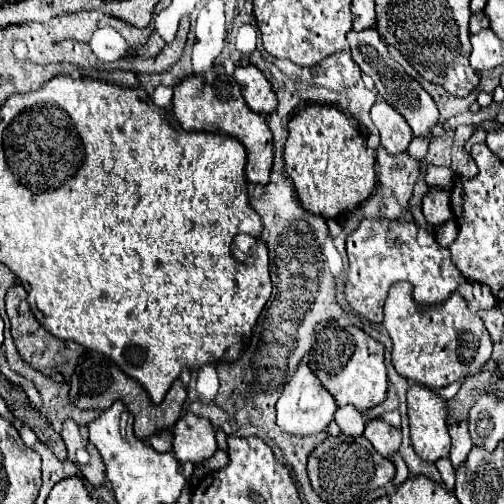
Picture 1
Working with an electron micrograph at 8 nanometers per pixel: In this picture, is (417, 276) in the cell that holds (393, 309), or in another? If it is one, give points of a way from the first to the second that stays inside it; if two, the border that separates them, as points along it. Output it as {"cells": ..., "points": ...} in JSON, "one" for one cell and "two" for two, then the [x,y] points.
{"cells":"two","points":[[382,322],[383,307],[390,286],[394,282],[409,282],[413,288],[412,296],[414,300],[421,305],[436,305],[445,302],[453,294]]}

